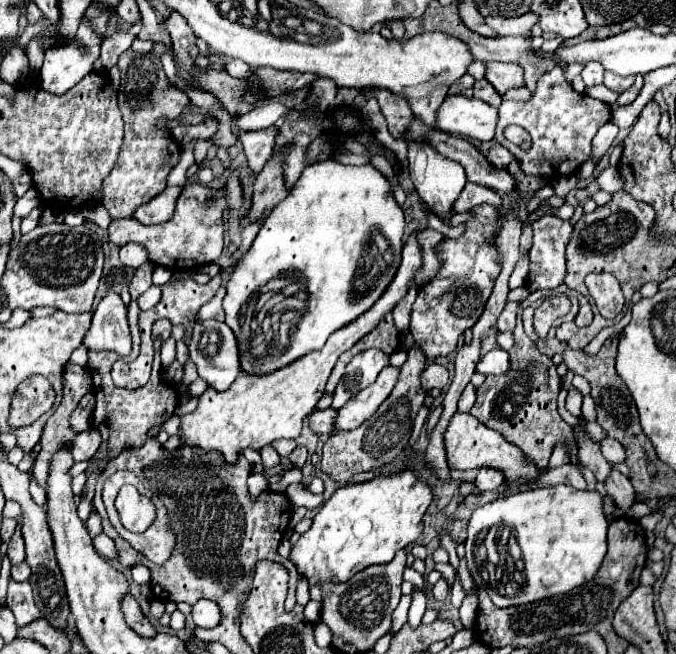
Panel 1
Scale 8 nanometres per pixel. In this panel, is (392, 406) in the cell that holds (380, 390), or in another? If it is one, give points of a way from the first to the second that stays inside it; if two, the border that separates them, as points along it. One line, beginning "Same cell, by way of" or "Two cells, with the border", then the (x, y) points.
Two cells, with the border (331, 435), (356, 429), (368, 420), (369, 417), (372, 417), (380, 407), (380, 404), (394, 390), (394, 386), (396, 386), (399, 378), (400, 369)

